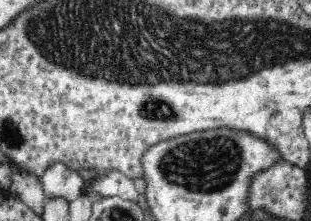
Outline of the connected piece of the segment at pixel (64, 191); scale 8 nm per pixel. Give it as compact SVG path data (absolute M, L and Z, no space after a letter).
M63 165L50 167L40 180L45 201L63 199L71 204L76 198L87 193L87 184L77 174L65 169Z

